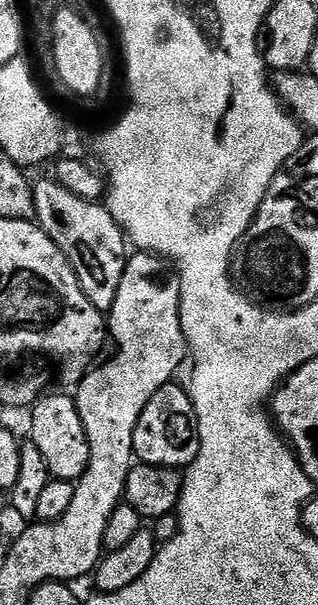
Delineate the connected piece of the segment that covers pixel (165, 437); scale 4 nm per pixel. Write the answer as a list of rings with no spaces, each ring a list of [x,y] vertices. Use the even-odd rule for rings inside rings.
[[[177,383],[164,385],[143,407],[139,423],[135,427],[133,451],[136,460],[143,465],[162,465],[168,469],[187,467],[199,455],[199,423],[195,407],[188,392]]]

